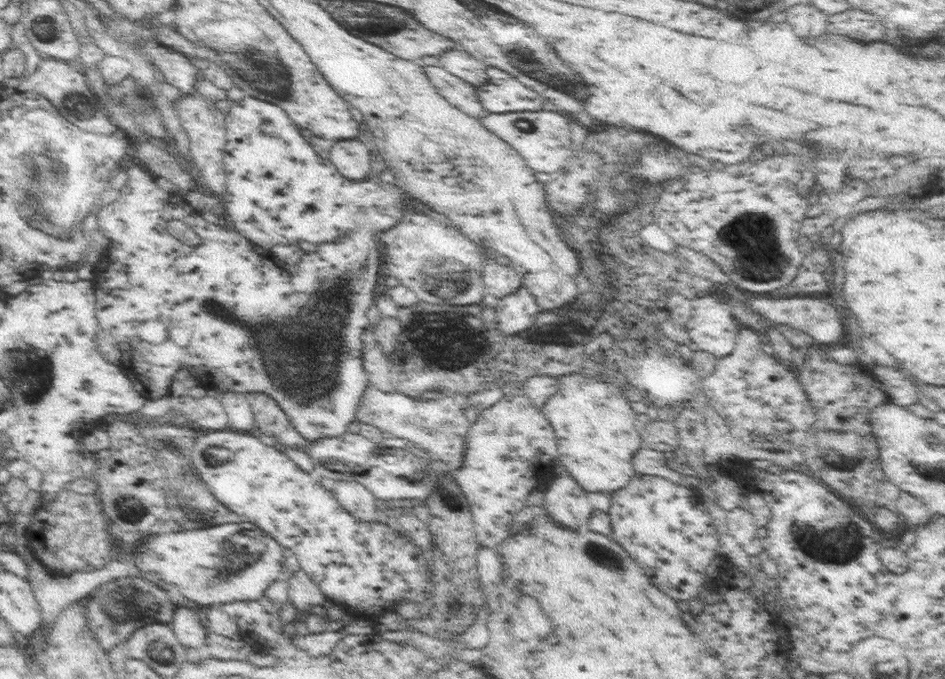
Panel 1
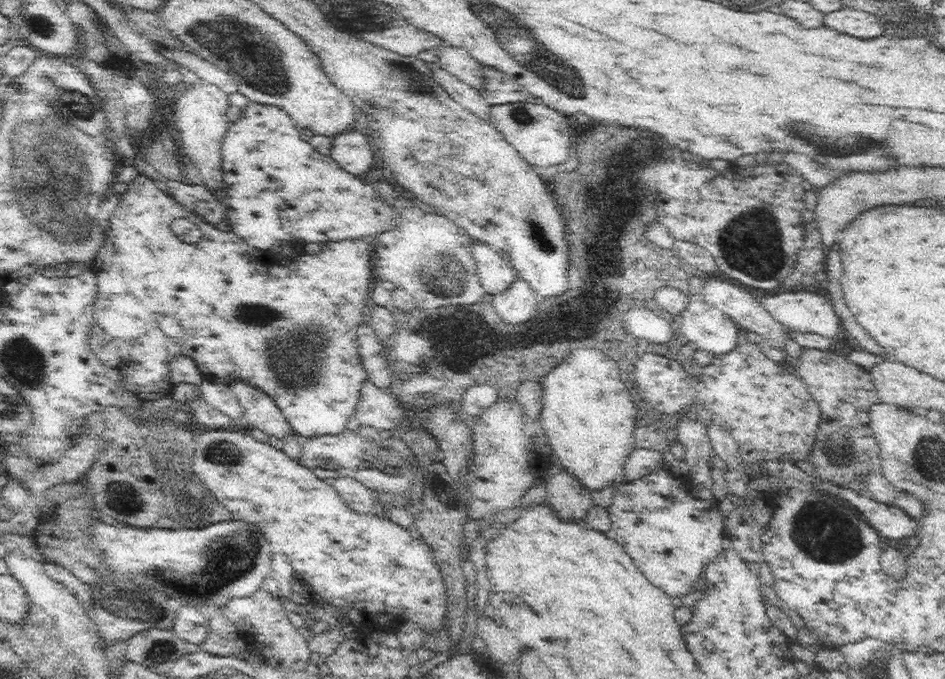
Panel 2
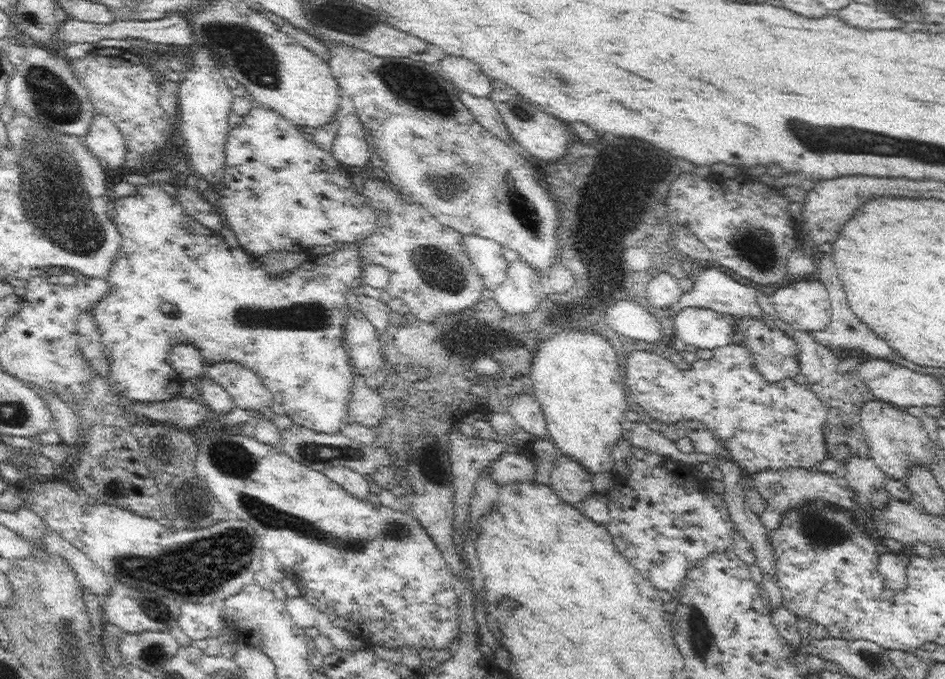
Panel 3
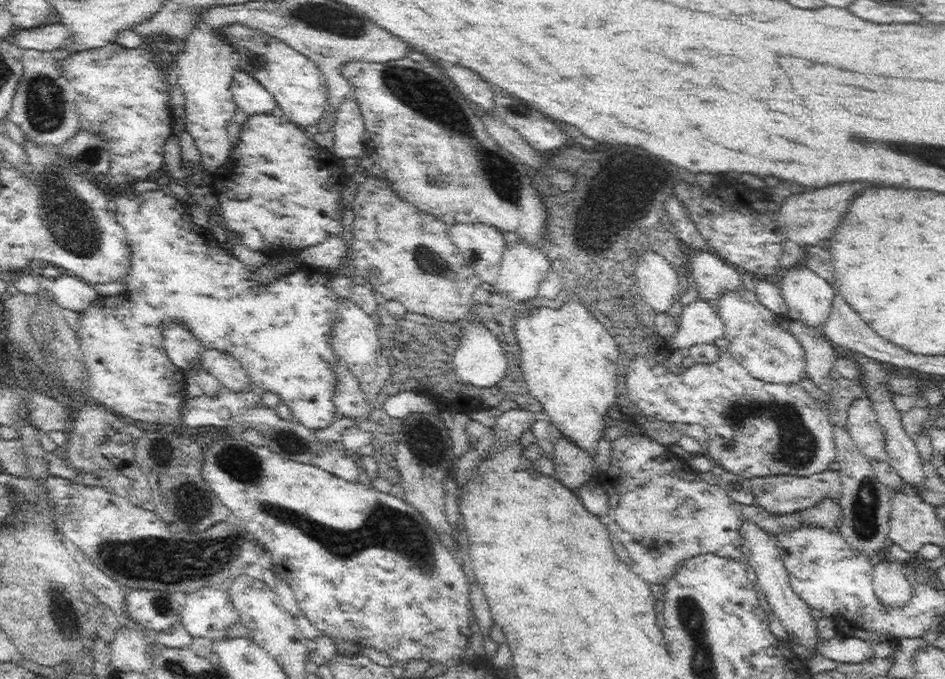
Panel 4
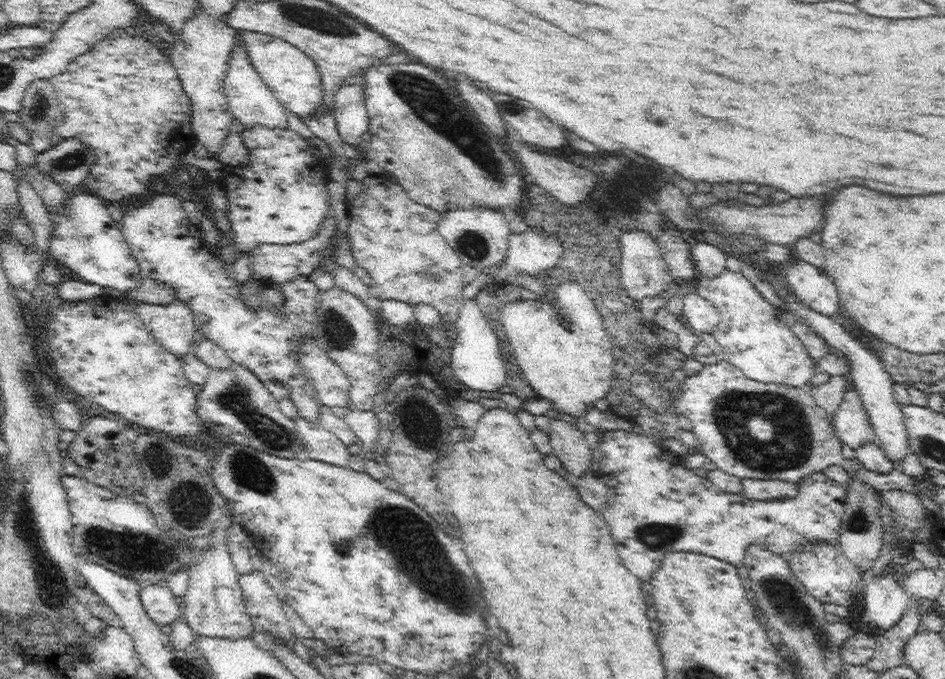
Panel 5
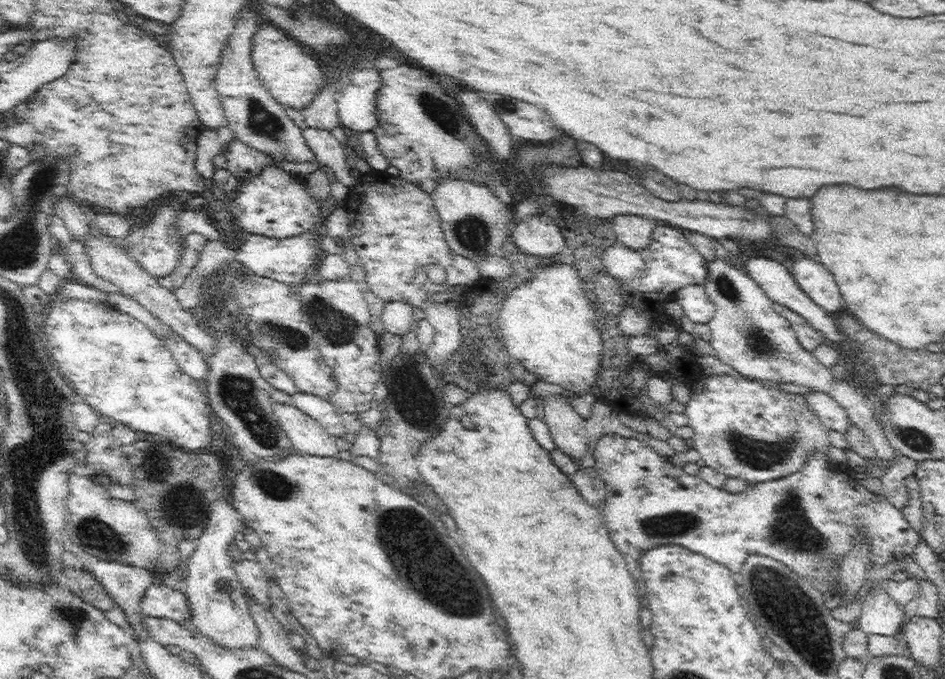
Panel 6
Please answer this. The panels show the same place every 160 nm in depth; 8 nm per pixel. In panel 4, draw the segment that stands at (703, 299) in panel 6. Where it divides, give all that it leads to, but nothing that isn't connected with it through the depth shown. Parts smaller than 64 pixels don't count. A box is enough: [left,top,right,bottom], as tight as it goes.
[674,299,726,352]

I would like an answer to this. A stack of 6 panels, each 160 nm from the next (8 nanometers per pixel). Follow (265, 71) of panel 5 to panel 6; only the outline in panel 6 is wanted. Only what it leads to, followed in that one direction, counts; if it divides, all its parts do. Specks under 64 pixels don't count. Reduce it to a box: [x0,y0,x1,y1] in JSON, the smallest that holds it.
[250,24,327,112]

